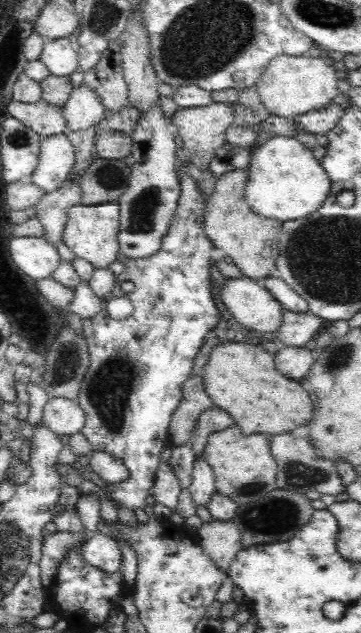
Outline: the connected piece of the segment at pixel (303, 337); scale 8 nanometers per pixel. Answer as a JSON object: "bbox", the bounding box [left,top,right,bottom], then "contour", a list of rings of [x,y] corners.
{"bbox":[276,309,326,347],"contour":[[[283,309],[282,326],[276,331],[277,339],[284,346],[303,347],[326,325],[326,321],[311,313],[310,309],[303,313]]]}

